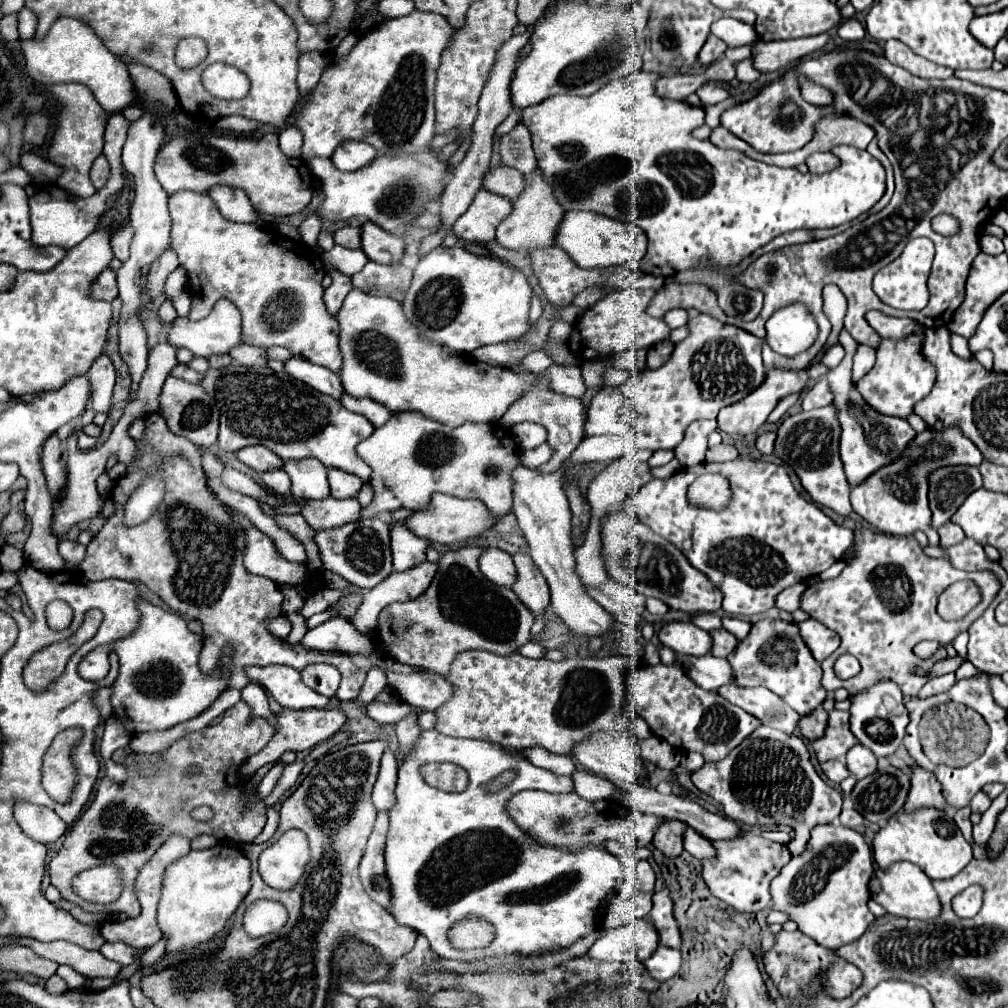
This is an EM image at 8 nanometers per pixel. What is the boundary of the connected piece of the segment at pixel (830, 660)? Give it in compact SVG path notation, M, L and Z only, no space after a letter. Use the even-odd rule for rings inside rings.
M858 528L854 532L854 554L844 556L844 562L846 566L840 576L808 586L800 600L800 608L810 618L822 622L842 638L842 646L822 662L822 686L828 692L846 688L853 695L880 680L892 680L906 698L916 696L926 684L924 676L914 674L916 668L930 670L934 662L944 660L946 650L942 646L954 642L960 632L966 632L968 626L984 614L988 604L996 598L996 592L1000 592L1000 580L994 572L956 570L946 556L926 556L914 536L896 538L878 530ZM954 580L974 580L976 584L990 584L990 588L982 590L980 606L976 606L964 620L946 622L938 616L936 602ZM922 640L934 640L940 644L938 652L928 660L920 660L912 652L912 648ZM842 654L858 658L860 672L854 678L840 680L834 674L834 662Z

